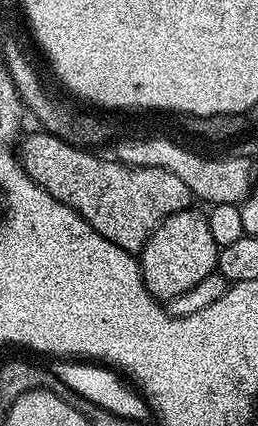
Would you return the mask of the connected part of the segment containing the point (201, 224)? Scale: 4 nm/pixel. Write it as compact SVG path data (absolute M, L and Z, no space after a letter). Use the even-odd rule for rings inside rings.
M192 208L170 214L151 233L143 249L138 251L143 283L157 300L170 300L181 296L181 292L189 292L193 284L201 284L205 276L216 273L221 247L215 243L210 234L206 217L202 213L198 214L197 210Z

